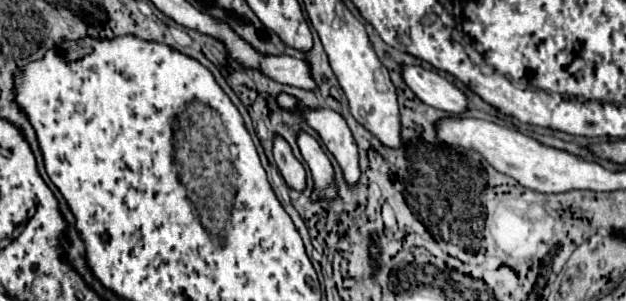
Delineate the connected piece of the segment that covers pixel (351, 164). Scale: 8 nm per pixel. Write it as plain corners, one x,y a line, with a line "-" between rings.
281,94
277,98
281,108
289,108
289,110
297,110
311,128
315,128
321,136
321,140
325,142
327,150
335,156
335,160
339,162
345,182
349,186
357,186
359,178
361,178
361,170
359,170
359,152
357,152
357,144
353,140
353,134
347,126
347,122
343,120
341,114
329,110
329,108
321,108
321,110
299,110
297,100

